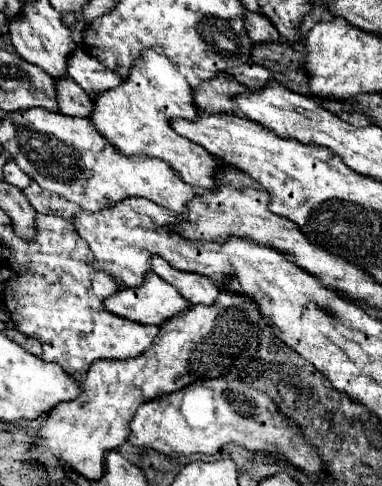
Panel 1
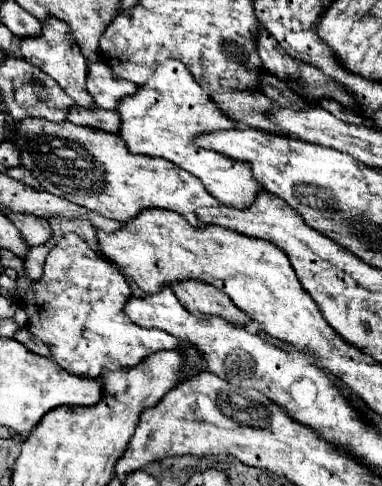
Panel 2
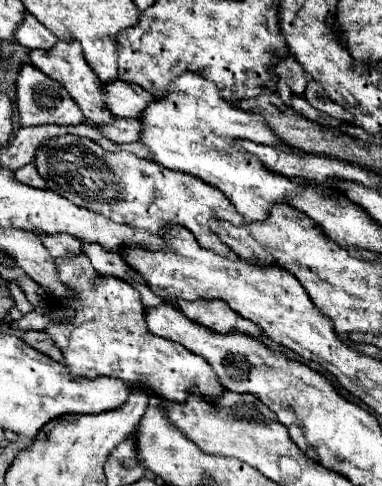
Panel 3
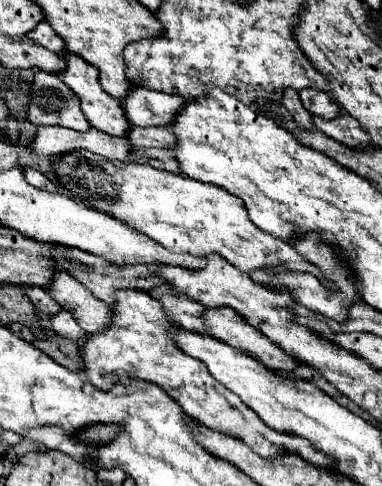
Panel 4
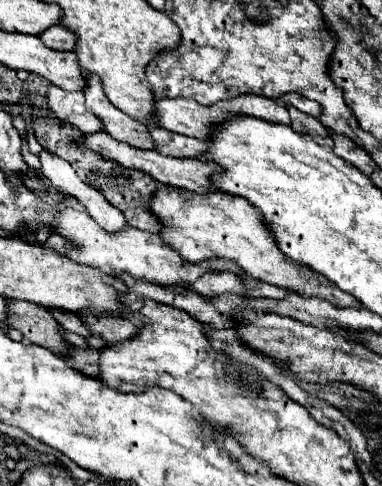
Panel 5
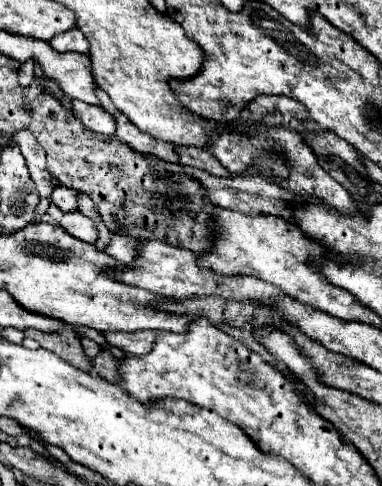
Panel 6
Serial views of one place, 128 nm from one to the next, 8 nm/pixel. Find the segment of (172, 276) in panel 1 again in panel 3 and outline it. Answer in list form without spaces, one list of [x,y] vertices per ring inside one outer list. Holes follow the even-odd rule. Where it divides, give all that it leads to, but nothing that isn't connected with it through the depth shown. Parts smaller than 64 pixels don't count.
[[[178,298],[176,304],[190,320],[194,320],[214,332],[240,330],[254,338],[262,336],[262,330],[254,322],[232,312],[232,308],[228,308],[228,304],[224,304],[224,300],[194,300],[194,302],[190,302],[190,300]]]

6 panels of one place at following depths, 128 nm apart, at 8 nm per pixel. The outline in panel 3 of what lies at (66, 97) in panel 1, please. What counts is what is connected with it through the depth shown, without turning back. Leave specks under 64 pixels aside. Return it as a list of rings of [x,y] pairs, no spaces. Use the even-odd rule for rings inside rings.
[[[114,118],[110,124],[102,124],[96,128],[116,144],[136,142],[140,136],[140,120],[136,118]]]

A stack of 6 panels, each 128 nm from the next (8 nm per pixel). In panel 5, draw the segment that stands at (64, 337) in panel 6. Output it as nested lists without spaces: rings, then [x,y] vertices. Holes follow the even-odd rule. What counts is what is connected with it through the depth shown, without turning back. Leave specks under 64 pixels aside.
[[[6,298],[6,308],[8,308],[8,318],[6,326],[16,328],[28,338],[32,344],[44,346],[58,356],[66,354],[68,342],[60,336],[56,320],[38,304],[26,302],[26,300],[12,300]]]

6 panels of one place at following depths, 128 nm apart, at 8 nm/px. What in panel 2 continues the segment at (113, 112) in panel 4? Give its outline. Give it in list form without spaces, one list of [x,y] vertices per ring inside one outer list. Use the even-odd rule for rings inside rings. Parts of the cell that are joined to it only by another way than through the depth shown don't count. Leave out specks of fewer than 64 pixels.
[[[48,16],[46,22],[42,22],[42,32],[40,34],[20,38],[20,52],[22,52],[22,56],[24,56],[26,62],[38,66],[48,76],[52,76],[64,88],[64,92],[68,92],[68,96],[74,98],[76,104],[80,104],[84,108],[92,108],[94,100],[88,96],[88,92],[84,88],[86,58],[82,56],[76,40],[74,40],[74,36],[70,34],[68,24],[64,24],[62,20],[58,20],[54,16]]]

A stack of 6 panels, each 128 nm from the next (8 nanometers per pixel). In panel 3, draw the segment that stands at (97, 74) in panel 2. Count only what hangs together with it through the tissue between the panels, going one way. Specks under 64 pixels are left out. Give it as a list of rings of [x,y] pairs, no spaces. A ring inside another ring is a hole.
[[[112,80],[112,82],[102,84],[100,92],[102,92],[102,98],[104,98],[108,110],[120,118],[140,116],[140,112],[144,110],[144,104],[148,104],[148,100],[154,98],[144,88],[122,82],[122,80]]]

